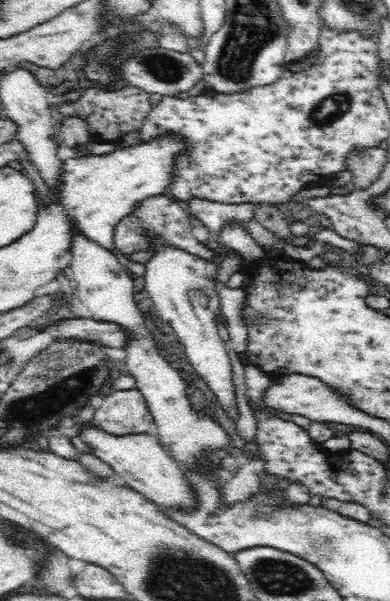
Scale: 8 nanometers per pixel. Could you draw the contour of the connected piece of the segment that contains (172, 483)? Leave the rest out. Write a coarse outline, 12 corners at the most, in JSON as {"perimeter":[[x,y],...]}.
{"perimeter":[[156,434],[79,435],[161,509],[194,507],[183,467]]}

